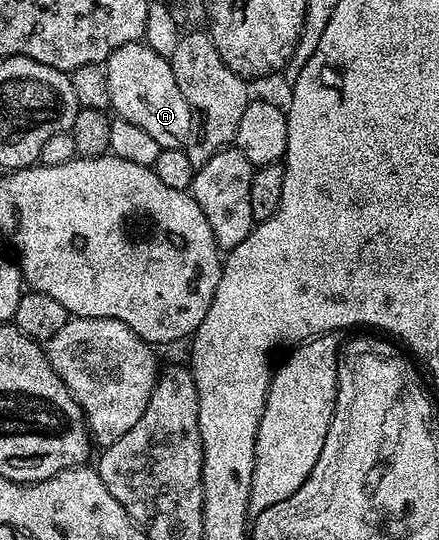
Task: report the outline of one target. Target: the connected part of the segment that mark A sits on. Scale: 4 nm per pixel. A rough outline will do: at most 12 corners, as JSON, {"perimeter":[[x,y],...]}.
{"perimeter":[[139,41],[104,66],[113,114],[162,148],[192,117],[170,60]]}

